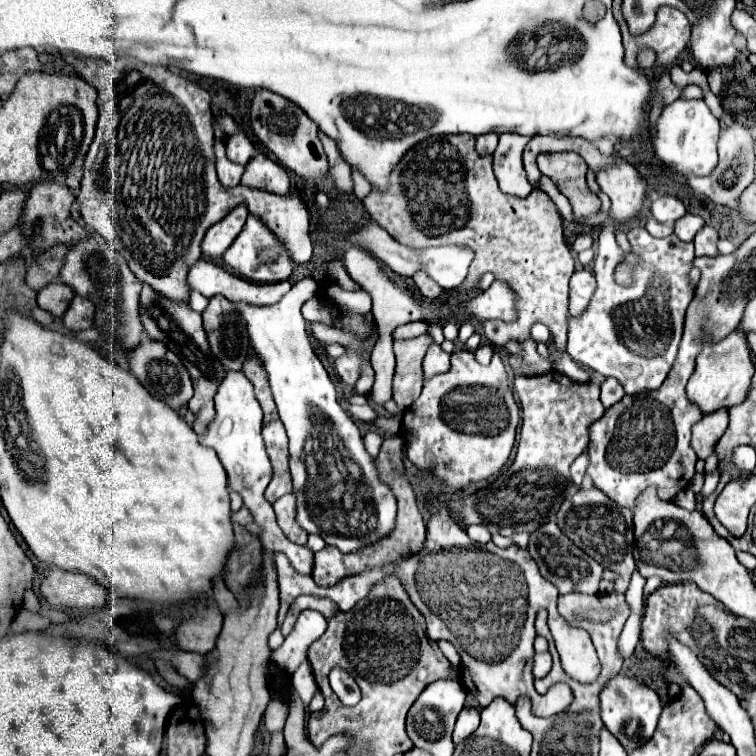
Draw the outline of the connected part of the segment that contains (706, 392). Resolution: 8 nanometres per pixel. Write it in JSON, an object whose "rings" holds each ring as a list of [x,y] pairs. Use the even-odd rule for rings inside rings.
{"rings":[[[736,327],[720,341],[710,341],[712,335],[708,333],[704,335],[704,339],[702,339],[702,351],[696,357],[696,371],[686,385],[688,399],[696,403],[702,409],[702,413],[742,403],[750,387],[750,379],[754,375],[754,363],[746,341],[746,331],[742,327]]]}

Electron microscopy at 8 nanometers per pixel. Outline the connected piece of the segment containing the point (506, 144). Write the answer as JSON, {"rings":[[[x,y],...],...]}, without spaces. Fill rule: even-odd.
{"rings":[[[504,133],[500,135],[500,143],[494,157],[494,175],[500,183],[500,189],[504,193],[510,193],[514,197],[528,197],[532,193],[532,185],[526,179],[524,167],[522,167],[522,151],[528,145],[532,137],[528,135],[516,135],[516,133]]]}

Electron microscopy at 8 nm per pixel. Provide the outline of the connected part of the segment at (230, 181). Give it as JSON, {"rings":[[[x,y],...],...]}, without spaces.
{"rings":[[[216,141],[214,143],[214,155],[216,155],[216,171],[218,171],[218,179],[224,187],[234,187],[240,183],[240,177],[244,173],[244,165],[232,163],[226,153],[224,153],[224,143]]]}

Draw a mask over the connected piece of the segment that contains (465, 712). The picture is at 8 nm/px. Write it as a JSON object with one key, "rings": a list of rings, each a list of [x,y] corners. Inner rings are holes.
{"rings":[[[464,707],[456,719],[456,727],[454,727],[454,743],[464,741],[466,737],[470,737],[480,723],[480,711],[474,707]]]}

